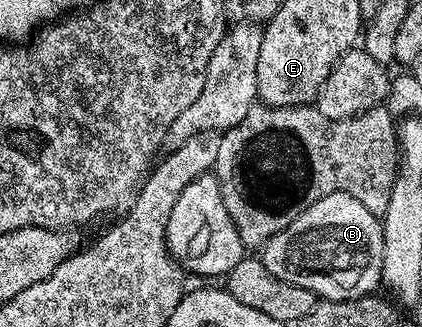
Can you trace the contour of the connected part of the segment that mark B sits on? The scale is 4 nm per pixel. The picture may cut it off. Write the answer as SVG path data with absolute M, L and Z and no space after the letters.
M344 192L329 194L325 198L313 202L313 206L306 208L296 220L289 226L285 226L285 230L281 230L281 234L269 238L269 242L263 245L261 249L261 259L265 270L269 270L269 274L273 274L293 286L301 286L305 290L309 290L316 298L324 300L356 300L362 296L372 295L378 289L375 287L380 287L383 279L383 226L380 217L369 214L369 210L365 210L365 206L361 206L361 202L357 198L353 198Z

